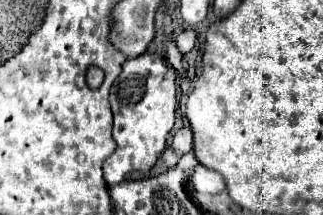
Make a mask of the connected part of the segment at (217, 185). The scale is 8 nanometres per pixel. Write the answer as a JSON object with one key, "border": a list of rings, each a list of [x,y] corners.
{"border":[[[196,165],[194,175],[192,175],[192,183],[198,191],[204,191],[204,193],[210,193],[210,195],[224,191],[224,187],[226,187],[224,177],[218,171],[208,169],[204,165]]]}

